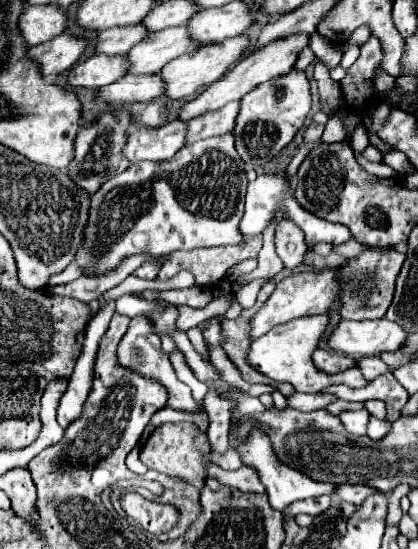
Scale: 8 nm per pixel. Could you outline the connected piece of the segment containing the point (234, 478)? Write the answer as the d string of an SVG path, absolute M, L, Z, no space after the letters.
M215 464L208 468L209 475L216 477L224 485L239 489L245 493L264 493L265 487L261 483L256 471L251 467L242 466L236 471L227 471Z

